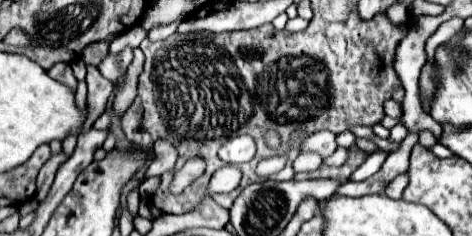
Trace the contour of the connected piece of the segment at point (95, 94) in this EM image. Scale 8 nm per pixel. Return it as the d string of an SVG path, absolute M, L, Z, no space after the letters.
M88 66L86 84L88 84L88 114L86 114L86 120L82 124L82 134L94 126L96 118L106 110L110 94L114 92L114 84L110 80L106 80L98 72L96 66Z

